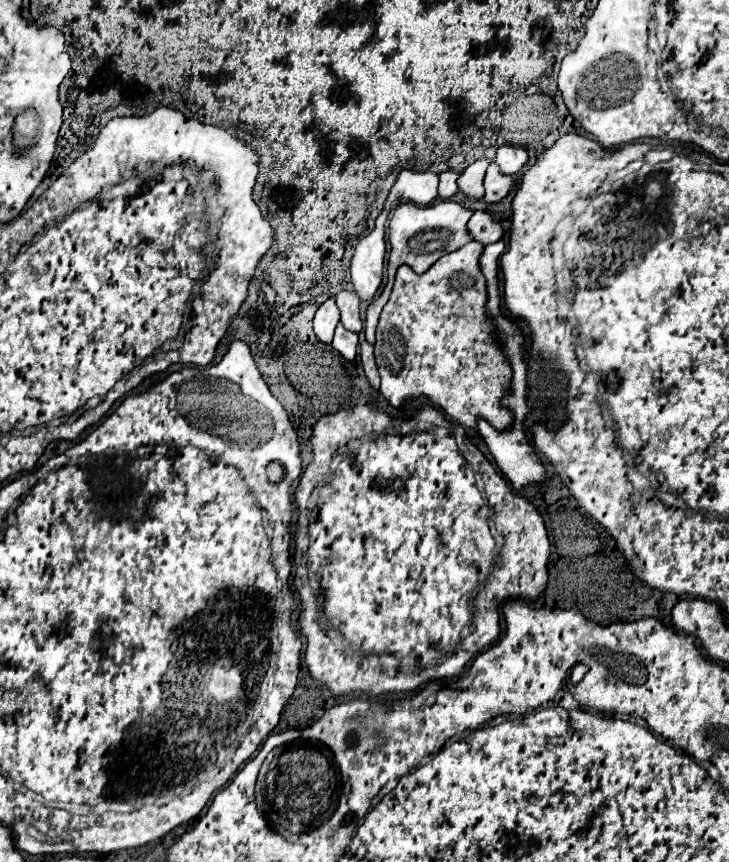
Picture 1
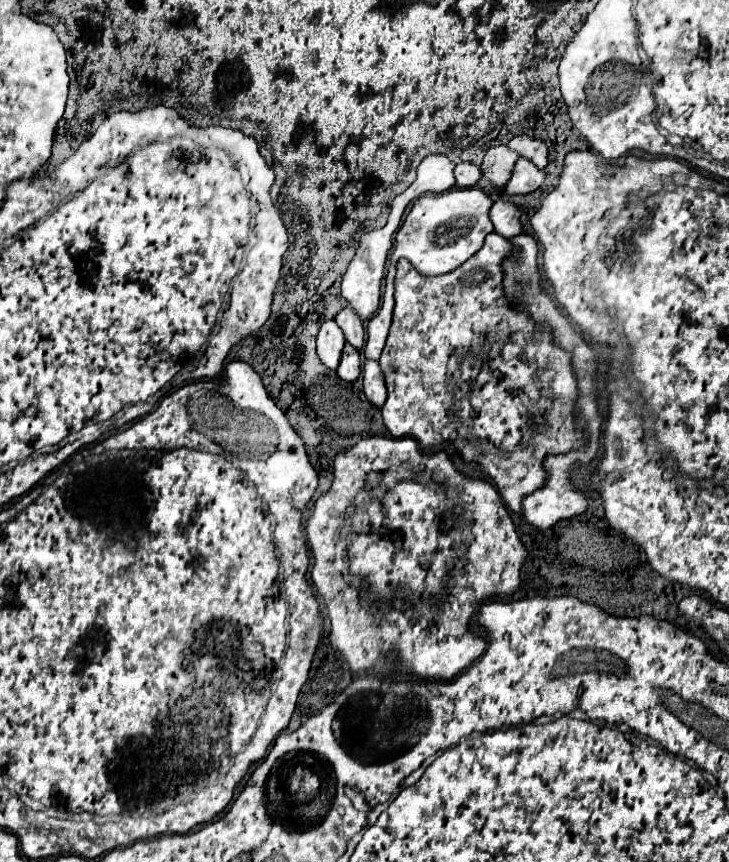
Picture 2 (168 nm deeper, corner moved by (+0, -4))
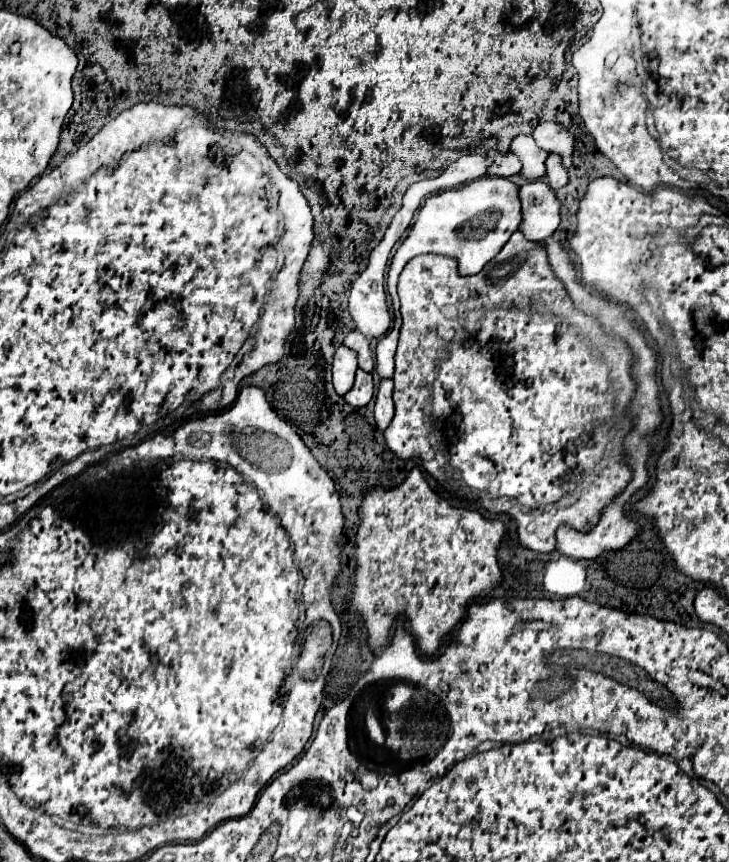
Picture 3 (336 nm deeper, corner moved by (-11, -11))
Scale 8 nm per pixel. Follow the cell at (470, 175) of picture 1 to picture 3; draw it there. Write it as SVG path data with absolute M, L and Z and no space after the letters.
M517 135L511 143L511 151L523 163L523 169L521 169L523 177L535 181L535 179L541 179L545 175L545 159L549 153L539 149L531 135Z

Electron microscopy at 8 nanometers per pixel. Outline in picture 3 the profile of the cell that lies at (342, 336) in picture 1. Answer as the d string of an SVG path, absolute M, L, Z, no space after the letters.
M357 371L357 377L355 377L355 385L353 389L345 395L345 401L353 407L353 409L361 409L365 407L373 397L373 379L369 373L365 371Z

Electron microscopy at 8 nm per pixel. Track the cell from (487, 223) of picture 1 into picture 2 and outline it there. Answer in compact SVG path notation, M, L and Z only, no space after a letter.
M504 200L494 202L494 206L490 210L490 220L494 224L494 232L498 232L500 236L512 238L522 232L520 210L510 202L504 202Z

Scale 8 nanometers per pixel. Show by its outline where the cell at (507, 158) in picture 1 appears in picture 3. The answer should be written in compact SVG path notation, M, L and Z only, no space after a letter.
M553 121L551 123L541 123L533 131L533 139L535 139L537 147L541 147L541 149L545 149L549 153L561 155L563 157L563 165L565 167L571 167L575 137L563 125L553 123Z

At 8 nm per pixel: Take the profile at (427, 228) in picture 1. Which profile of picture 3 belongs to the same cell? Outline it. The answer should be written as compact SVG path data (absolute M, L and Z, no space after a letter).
M481 177L457 189L447 189L443 193L431 195L423 203L413 227L407 233L407 239L397 249L389 267L389 275L387 275L387 291L391 295L395 319L393 319L391 331L379 339L377 349L375 349L375 369L381 379L393 377L393 367L395 367L393 357L395 357L397 337L399 337L399 327L401 327L397 284L399 273L407 265L407 261L421 253L441 253L441 255L455 257L459 261L461 275L475 275L483 269L487 261L491 261L501 251L501 247L507 243L511 233L519 229L519 225L521 225L519 185L503 177Z

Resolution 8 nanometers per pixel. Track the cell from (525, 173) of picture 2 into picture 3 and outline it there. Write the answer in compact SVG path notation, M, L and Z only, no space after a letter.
M551 153L547 159L547 181L549 181L549 187L555 191L561 189L563 185L567 185L567 181L569 181L567 169L563 167L561 157L557 157L555 153Z

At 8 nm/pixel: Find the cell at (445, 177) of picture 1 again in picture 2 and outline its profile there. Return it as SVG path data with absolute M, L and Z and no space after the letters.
M458 164L454 168L454 178L456 178L456 186L458 188L470 188L480 180L480 168L474 164Z

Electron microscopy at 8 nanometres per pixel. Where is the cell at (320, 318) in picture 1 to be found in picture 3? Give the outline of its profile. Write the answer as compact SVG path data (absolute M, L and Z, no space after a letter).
M341 345L335 353L335 359L333 359L333 387L335 387L337 395L345 397L345 393L353 387L355 371L357 371L355 351Z

